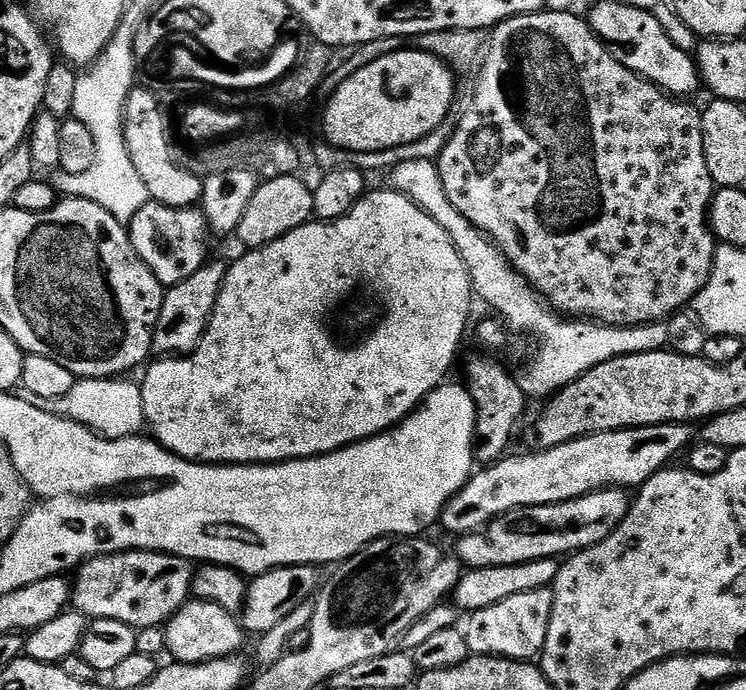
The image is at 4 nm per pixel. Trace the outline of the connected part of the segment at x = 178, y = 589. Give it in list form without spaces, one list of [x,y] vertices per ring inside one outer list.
[[[116,552],[112,556],[95,556],[93,560],[85,560],[79,568],[75,569],[74,579],[71,581],[72,598],[70,604],[75,611],[83,612],[85,616],[92,620],[117,620],[118,622],[126,622],[129,626],[137,630],[141,628],[159,628],[167,625],[168,621],[172,619],[172,615],[176,613],[183,604],[188,603],[192,596],[193,575],[193,561],[183,560],[181,556],[171,556],[168,552]]]

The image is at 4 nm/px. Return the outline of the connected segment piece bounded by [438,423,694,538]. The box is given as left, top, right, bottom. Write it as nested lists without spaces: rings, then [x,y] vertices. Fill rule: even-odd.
[[[687,423],[682,424],[651,424],[650,426],[642,426],[641,428],[623,428],[622,430],[614,430],[613,432],[595,432],[589,436],[583,436],[577,440],[570,442],[562,442],[562,446],[554,446],[553,448],[541,448],[539,450],[532,450],[529,456],[512,456],[513,454],[505,455],[503,460],[498,460],[494,464],[489,464],[483,470],[477,471],[475,475],[469,479],[457,496],[449,500],[444,511],[440,513],[438,520],[448,532],[453,532],[453,537],[459,538],[468,532],[478,532],[480,529],[486,527],[491,520],[497,520],[499,516],[505,516],[508,512],[514,512],[518,508],[533,508],[534,506],[546,506],[547,504],[557,504],[558,502],[570,502],[574,498],[582,498],[591,492],[598,492],[602,488],[623,488],[625,490],[639,489],[640,485],[645,484],[655,472],[661,471],[665,466],[671,465],[672,460],[676,455],[683,453],[685,449],[693,443],[694,437]]]

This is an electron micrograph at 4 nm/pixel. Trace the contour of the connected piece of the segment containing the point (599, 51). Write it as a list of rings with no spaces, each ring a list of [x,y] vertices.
[[[541,10],[530,16],[515,16],[509,20],[503,20],[502,23],[491,29],[490,35],[487,37],[487,52],[485,54],[484,65],[481,74],[475,80],[477,84],[477,93],[474,94],[472,104],[467,105],[463,109],[464,117],[456,120],[456,129],[450,142],[446,143],[445,149],[442,150],[438,157],[438,167],[440,169],[440,177],[442,178],[442,186],[446,190],[446,198],[450,198],[450,202],[454,202],[454,206],[458,206],[460,213],[465,216],[470,223],[478,226],[478,230],[482,230],[493,240],[496,247],[500,249],[500,253],[508,260],[508,263],[516,269],[520,275],[561,314],[567,314],[572,318],[583,318],[601,324],[610,324],[614,328],[639,328],[641,324],[654,324],[657,322],[667,321],[667,316],[675,314],[679,308],[684,308],[695,301],[696,295],[703,290],[706,282],[712,273],[714,266],[714,258],[718,241],[712,235],[712,229],[708,226],[708,207],[712,204],[714,195],[714,185],[712,183],[712,175],[706,166],[706,154],[704,153],[704,139],[702,138],[702,115],[701,109],[695,108],[692,102],[684,98],[669,96],[655,84],[651,84],[643,76],[639,76],[636,72],[631,72],[626,66],[622,66],[622,62],[618,62],[618,58],[612,56],[612,49],[605,44],[599,36],[593,32],[591,26],[588,25],[587,19],[575,16],[574,14],[566,14],[565,12],[554,12],[551,10]]]

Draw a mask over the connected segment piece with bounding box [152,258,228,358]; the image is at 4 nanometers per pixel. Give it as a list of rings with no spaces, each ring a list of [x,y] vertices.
[[[212,258],[201,268],[194,270],[194,274],[186,278],[186,282],[178,282],[173,288],[165,291],[160,317],[152,335],[152,352],[157,357],[175,358],[194,351],[200,345],[200,339],[206,334],[227,273],[228,264]]]

